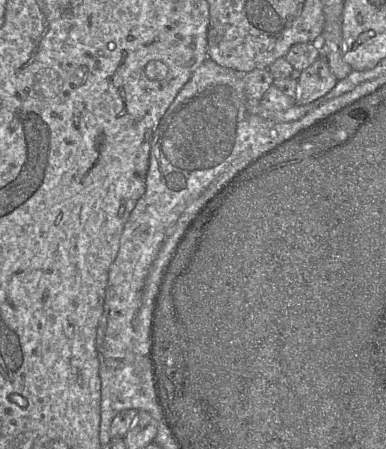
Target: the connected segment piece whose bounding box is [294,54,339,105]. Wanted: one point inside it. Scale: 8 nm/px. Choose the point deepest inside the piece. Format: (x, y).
(314, 82)

